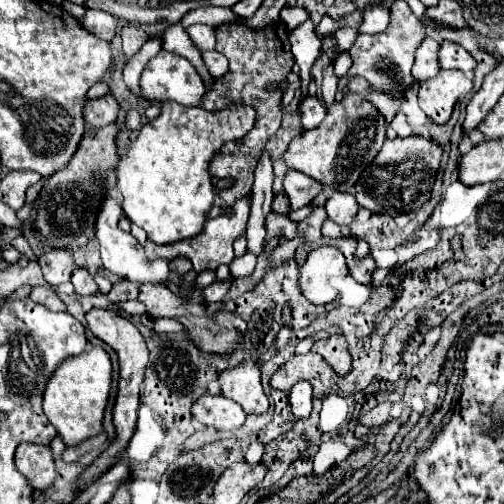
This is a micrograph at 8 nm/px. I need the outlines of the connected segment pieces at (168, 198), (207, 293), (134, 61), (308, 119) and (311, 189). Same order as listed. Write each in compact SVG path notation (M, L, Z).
M173 102L161 104L161 114L157 120L147 122L137 140L131 144L129 152L121 158L117 166L117 188L123 194L123 212L125 216L141 226L147 232L147 238L155 244L173 244L179 240L193 238L203 232L207 214L215 202L215 184L209 174L209 164L219 148L235 138L243 138L255 122L255 110L245 104L233 104L229 108L209 112L201 106L183 106Z
M227 278L227 280L215 280L213 284L209 284L209 286L203 290L205 302L207 302L209 306L213 306L215 302L221 302L221 300L225 298L225 294L229 292L231 282L233 282L233 278Z
M151 38L131 60L127 60L125 70L123 70L123 80L125 80L125 84L131 88L131 92L135 96L141 98L141 84L139 84L139 80L141 80L141 72L145 70L145 64L153 56L157 56L157 52L161 52L161 50L163 50L163 40L161 38Z
M307 96L301 102L301 124L305 130L317 128L325 118L325 108L315 96Z
M297 170L287 172L287 176L283 180L283 186L285 186L285 192L289 196L289 202L291 202L293 210L299 210L299 208L307 206L323 188L319 182L311 180L309 176L305 176Z

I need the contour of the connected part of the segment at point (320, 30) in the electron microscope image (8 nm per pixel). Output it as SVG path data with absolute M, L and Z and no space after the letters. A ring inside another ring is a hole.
M327 15L321 20L320 24L315 26L315 34L317 36L333 34L335 30L337 30L337 22L335 20L329 20L329 16Z

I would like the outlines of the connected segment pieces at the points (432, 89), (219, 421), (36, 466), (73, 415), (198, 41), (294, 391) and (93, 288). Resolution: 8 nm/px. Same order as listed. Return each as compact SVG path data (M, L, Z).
M439 70L437 76L425 80L419 88L419 106L435 122L445 124L453 106L473 92L473 82L459 70Z
M205 394L193 404L193 416L207 428L215 430L237 430L245 422L245 412L243 408L225 398L225 396L213 396Z
M21 444L15 452L15 466L29 480L35 494L51 488L57 474L51 448L39 444Z
M89 346L83 354L65 360L47 382L43 410L57 428L65 446L77 446L103 432L103 414L109 402L113 382L113 366L101 346Z
M193 24L193 26L187 28L187 34L189 34L189 38L193 40L193 44L199 52L215 50L215 30L211 26Z
M299 382L291 388L289 394L289 404L291 410L297 418L309 418L311 416L311 408L313 408L313 392L309 388L309 382Z
M75 268L71 282L75 286L75 294L79 296L93 296L97 292L97 284L93 280L93 276L87 272L87 268Z

